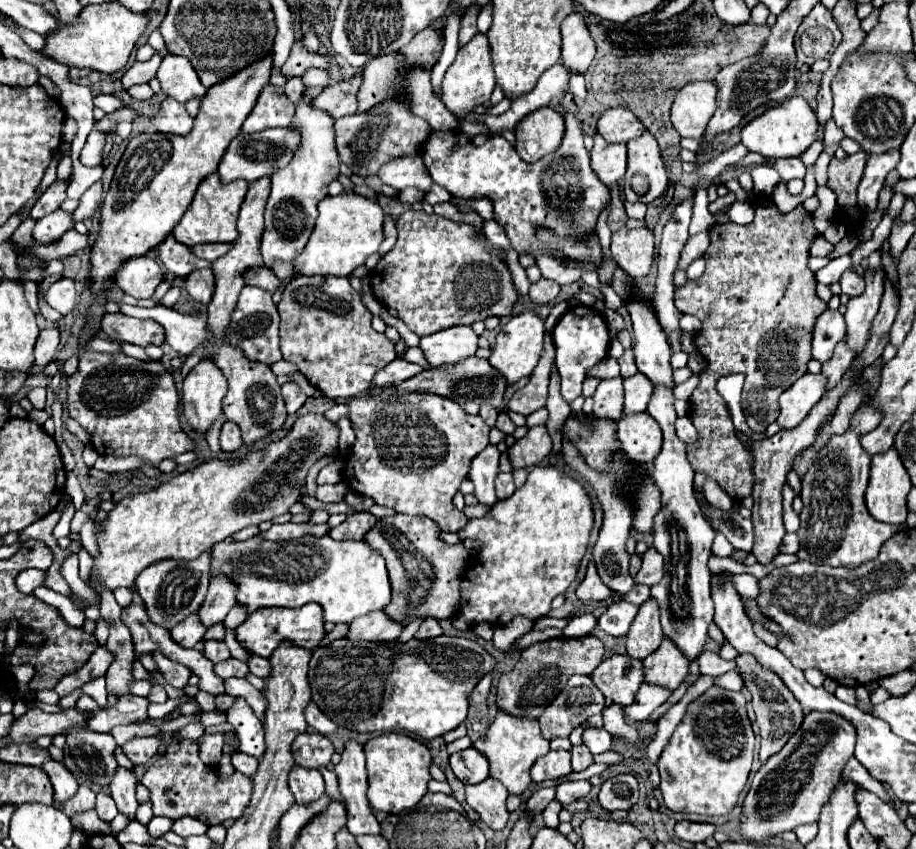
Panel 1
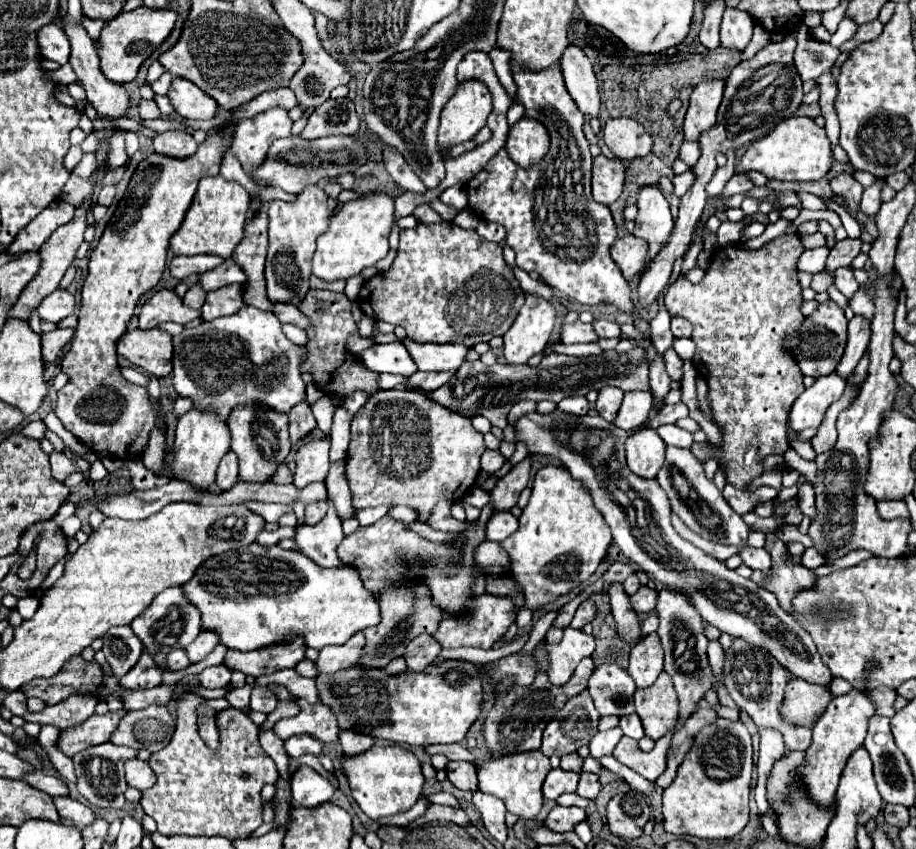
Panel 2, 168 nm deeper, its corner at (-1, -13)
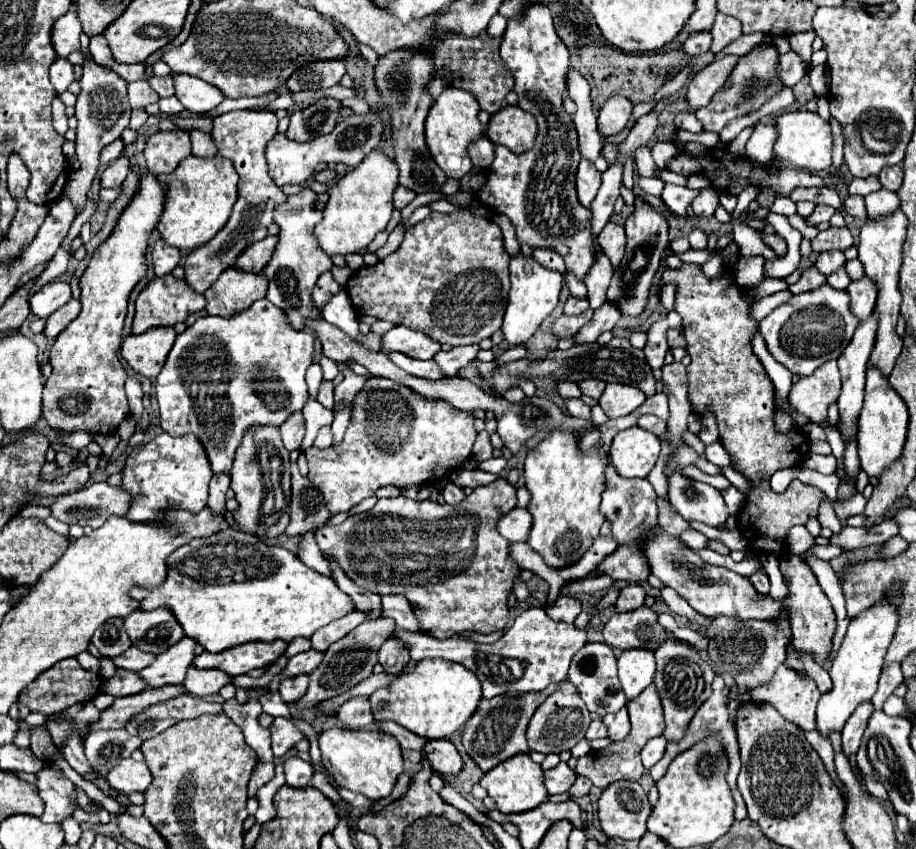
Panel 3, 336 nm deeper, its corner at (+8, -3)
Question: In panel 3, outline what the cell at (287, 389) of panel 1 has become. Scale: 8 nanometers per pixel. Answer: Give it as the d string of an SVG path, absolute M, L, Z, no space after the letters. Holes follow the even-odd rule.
M293 413L293 417L289 417L289 421L285 421L285 425L281 425L281 439L285 443L285 449L287 451L299 449L303 435L305 435L303 413Z

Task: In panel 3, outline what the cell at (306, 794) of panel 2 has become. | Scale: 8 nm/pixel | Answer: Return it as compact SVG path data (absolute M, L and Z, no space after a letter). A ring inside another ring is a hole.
M287 757L285 759L285 777L287 777L287 785L291 787L307 787L309 779L313 775L313 767L311 763L299 759L299 757Z

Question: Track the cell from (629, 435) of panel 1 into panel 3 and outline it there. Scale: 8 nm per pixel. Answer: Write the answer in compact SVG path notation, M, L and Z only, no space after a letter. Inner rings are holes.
M633 425L621 431L611 445L611 463L621 477L647 477L659 459L661 441L657 435Z

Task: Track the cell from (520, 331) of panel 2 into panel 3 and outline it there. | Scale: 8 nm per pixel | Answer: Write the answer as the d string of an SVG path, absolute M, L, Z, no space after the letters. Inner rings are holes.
M517 253L515 257L511 257L511 291L507 297L507 311L501 327L505 333L505 341L509 341L509 345L521 345L535 333L541 321L555 309L561 287L563 275L559 271L539 265L533 259L533 255Z

